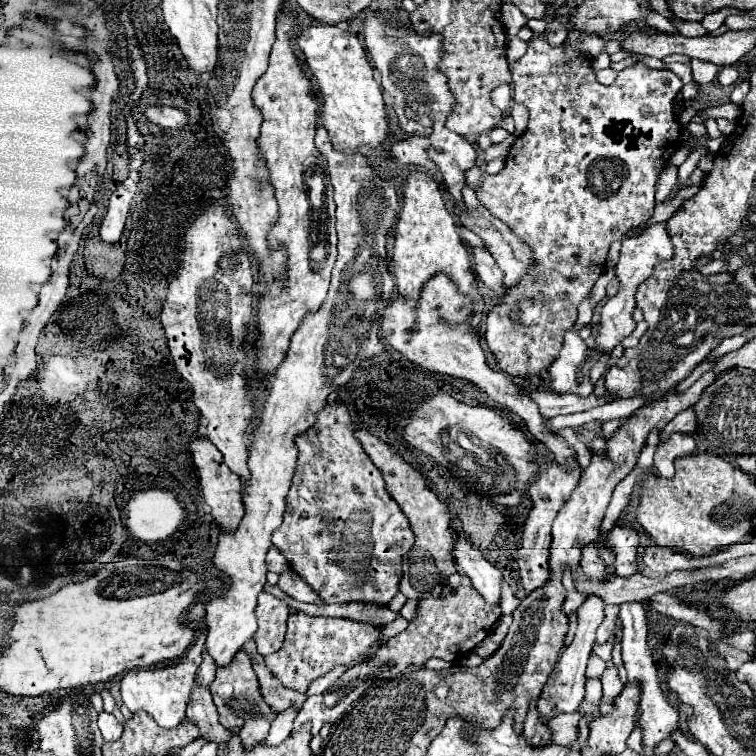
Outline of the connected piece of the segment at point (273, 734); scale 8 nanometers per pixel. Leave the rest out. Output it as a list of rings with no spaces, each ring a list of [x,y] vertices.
[[[286,709],[286,711],[282,711],[280,713],[280,717],[276,717],[276,721],[272,723],[272,727],[270,727],[270,733],[268,733],[268,737],[266,737],[266,745],[278,745],[278,743],[282,743],[288,735],[290,735],[290,731],[292,731],[292,721],[294,721],[294,717],[296,717],[296,709]]]

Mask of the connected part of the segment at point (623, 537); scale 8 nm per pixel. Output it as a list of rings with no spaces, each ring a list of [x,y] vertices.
[[[616,523],[610,533],[616,551],[616,575],[630,577],[638,571],[638,533],[632,525]]]

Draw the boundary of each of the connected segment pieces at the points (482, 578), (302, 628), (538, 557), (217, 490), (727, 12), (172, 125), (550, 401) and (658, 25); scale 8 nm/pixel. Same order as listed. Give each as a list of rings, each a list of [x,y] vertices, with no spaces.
[[[456,537],[454,559],[458,571],[472,579],[472,585],[486,599],[486,603],[490,607],[498,605],[502,599],[502,573],[490,565],[478,549],[472,549],[464,537]]]
[[[292,613],[288,617],[288,631],[284,645],[276,653],[264,657],[264,661],[284,687],[304,693],[308,691],[314,679],[322,677],[324,673],[332,671],[338,665],[350,669],[354,665],[366,663],[372,657],[372,655],[366,657],[370,649],[380,649],[386,645],[380,637],[382,629],[370,623],[358,623],[342,617],[328,619],[328,617],[310,617],[306,613]]]
[[[550,463],[546,467],[542,467],[540,479],[536,479],[530,487],[528,493],[534,501],[534,507],[524,523],[524,531],[522,531],[522,547],[518,549],[518,567],[520,567],[520,577],[522,577],[522,585],[526,589],[526,593],[534,591],[536,587],[544,585],[548,581],[548,549],[550,549],[550,527],[558,515],[558,511],[562,509],[562,505],[568,501],[568,495],[574,491],[574,487],[578,485],[580,479],[580,471],[576,471],[576,467],[560,467],[558,463]]]
[[[198,435],[196,439],[192,439],[190,451],[194,455],[194,465],[198,469],[198,477],[200,477],[200,487],[202,487],[202,495],[204,501],[210,505],[212,509],[212,517],[216,521],[216,525],[226,531],[226,533],[234,533],[244,517],[244,503],[242,503],[242,483],[240,477],[234,475],[222,461],[220,451],[202,435]]]
[[[726,7],[726,9],[709,13],[702,19],[702,25],[708,30],[707,32],[713,32],[719,28],[730,15],[740,15],[740,11],[738,11],[738,9],[732,9],[732,7]]]
[[[148,107],[144,115],[164,129],[182,129],[188,123],[188,115],[174,107]]]
[[[532,391],[530,393],[532,399],[536,401],[536,405],[540,407],[540,413],[544,413],[546,417],[556,417],[556,415],[568,415],[568,413],[578,413],[578,411],[586,411],[598,405],[604,405],[606,401],[610,401],[608,395],[596,397],[594,393],[588,397],[580,397],[580,395],[558,395],[558,393],[540,393],[540,391]]]
[[[651,12],[645,17],[646,24],[652,28],[655,28],[661,32],[667,32],[670,34],[677,33],[677,29],[666,19],[662,17],[660,14]]]

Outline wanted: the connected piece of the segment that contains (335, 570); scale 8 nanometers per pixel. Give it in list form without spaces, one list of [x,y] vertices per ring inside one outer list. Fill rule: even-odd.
[[[338,403],[326,405],[326,409],[318,415],[316,427],[310,427],[308,433],[296,437],[296,447],[300,457],[292,487],[286,495],[284,523],[272,535],[274,545],[284,553],[286,559],[290,559],[292,567],[302,567],[298,573],[304,579],[320,583],[318,591],[324,603],[376,603],[386,607],[398,593],[402,559],[406,551],[412,549],[414,535],[400,505],[388,495],[380,471],[356,441],[348,409]]]

